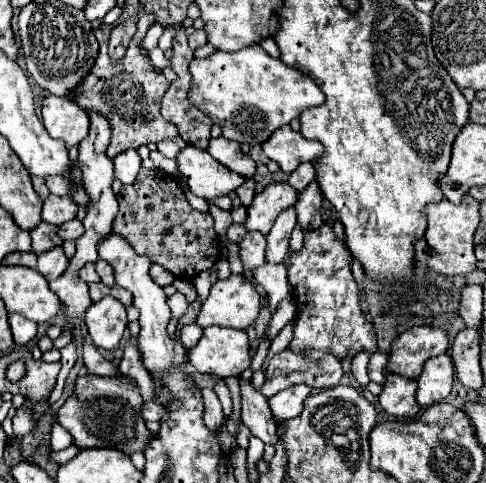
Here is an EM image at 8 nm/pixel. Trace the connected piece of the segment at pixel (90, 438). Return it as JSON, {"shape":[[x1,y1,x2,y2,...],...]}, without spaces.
{"shape":[[79,376,75,384,75,394,61,406,59,424,73,436,77,448,117,448,125,454,143,452,145,442,153,434,145,428,141,418,143,398,139,390,121,378,103,378,103,376]]}

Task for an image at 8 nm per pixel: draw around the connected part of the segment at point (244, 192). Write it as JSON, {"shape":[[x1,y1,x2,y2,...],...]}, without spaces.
{"shape":[[247,180,241,188,237,188,237,196,241,200,241,204,247,208,255,196,255,182,253,180]]}

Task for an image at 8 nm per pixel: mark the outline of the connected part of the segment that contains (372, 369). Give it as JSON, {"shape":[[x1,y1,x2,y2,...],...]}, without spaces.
{"shape":[[377,350,371,358,369,358,369,376,373,382,377,384,385,384,385,366,389,362,389,354]]}

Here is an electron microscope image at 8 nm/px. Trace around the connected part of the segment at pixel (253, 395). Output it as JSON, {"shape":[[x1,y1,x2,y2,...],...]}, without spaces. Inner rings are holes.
{"shape":[[241,380,241,420,253,436,275,446,277,422,273,420,267,398,251,384,251,380]]}

